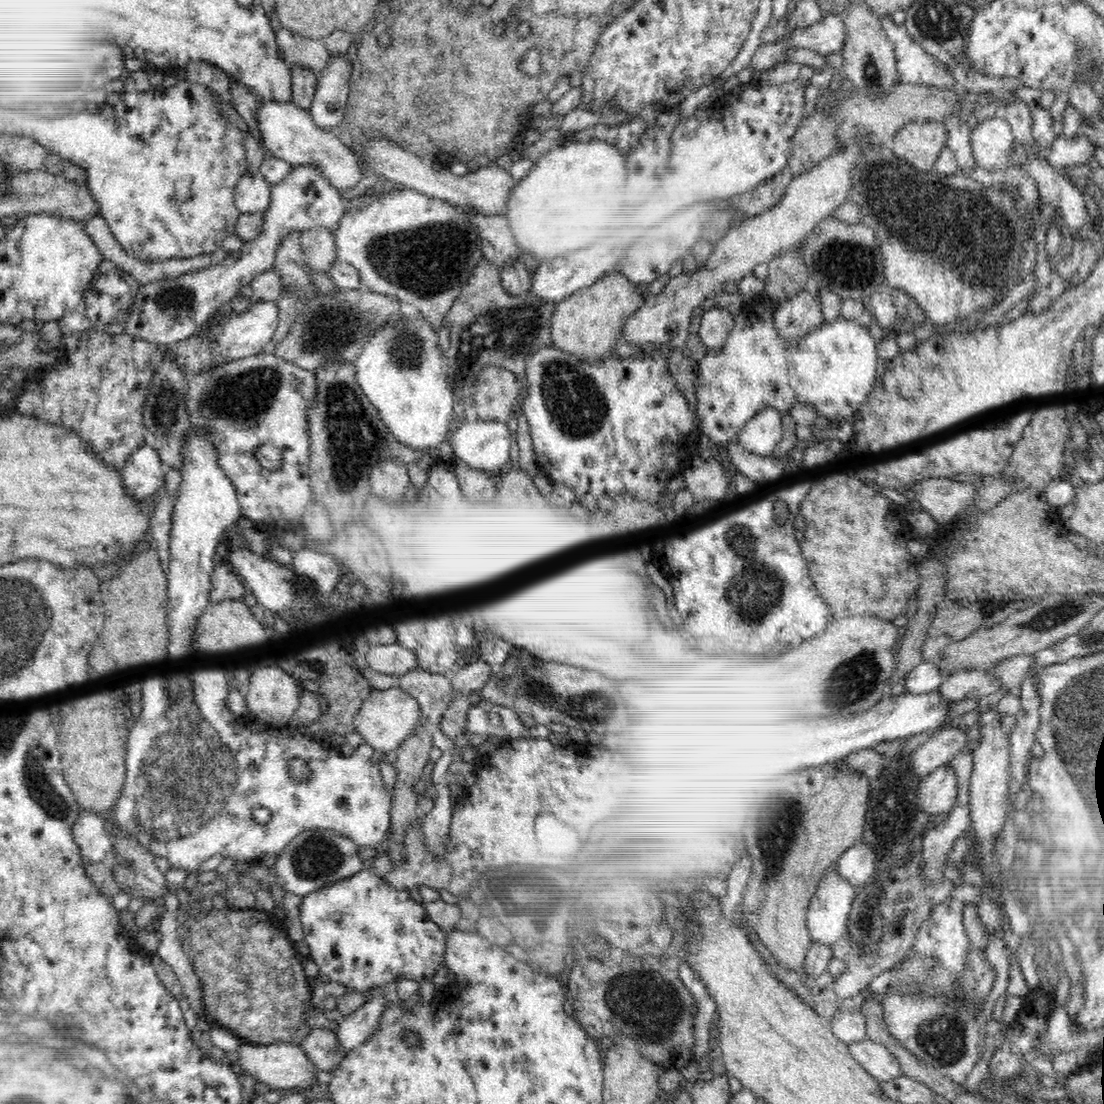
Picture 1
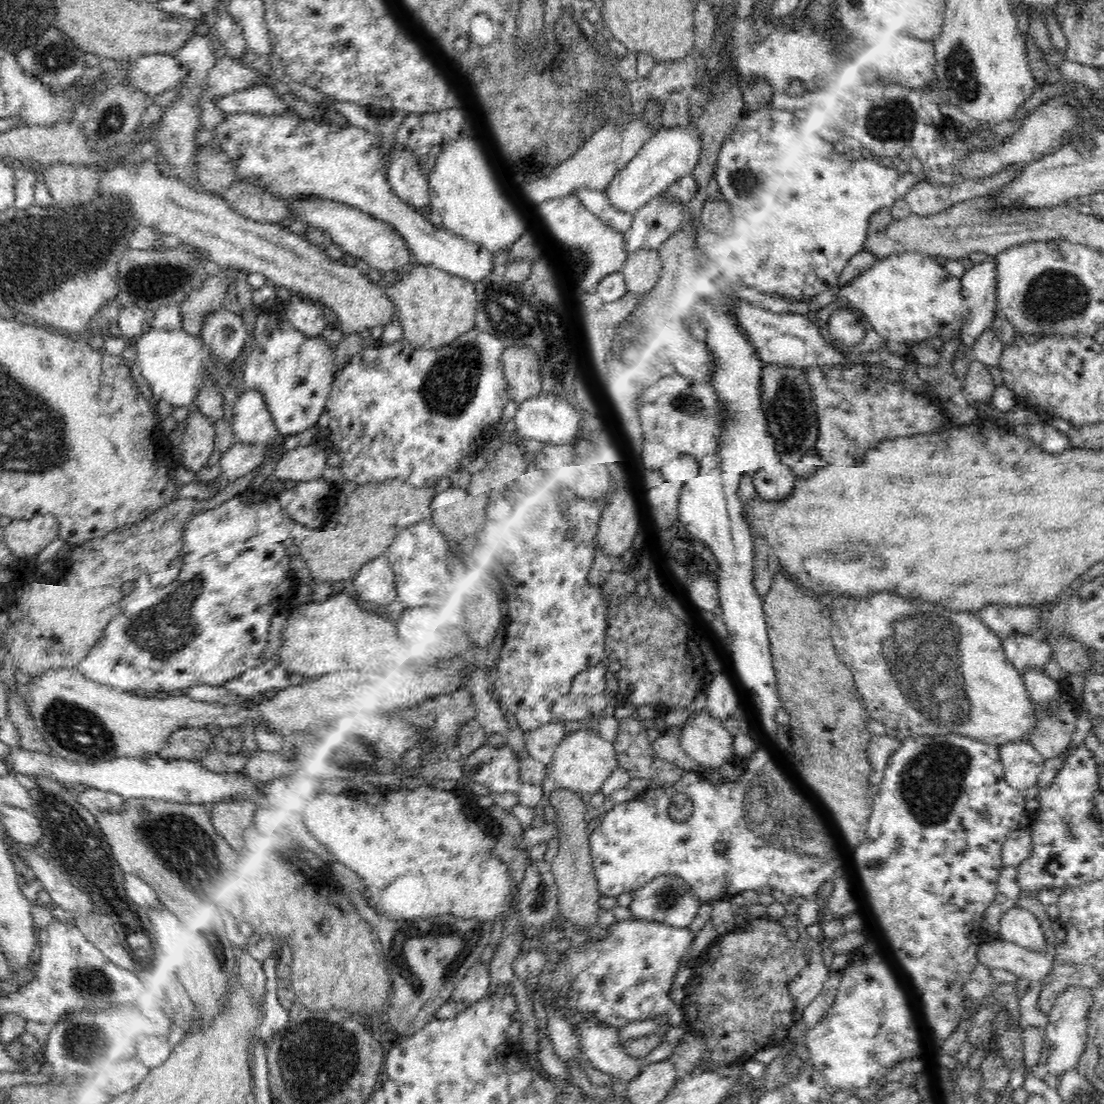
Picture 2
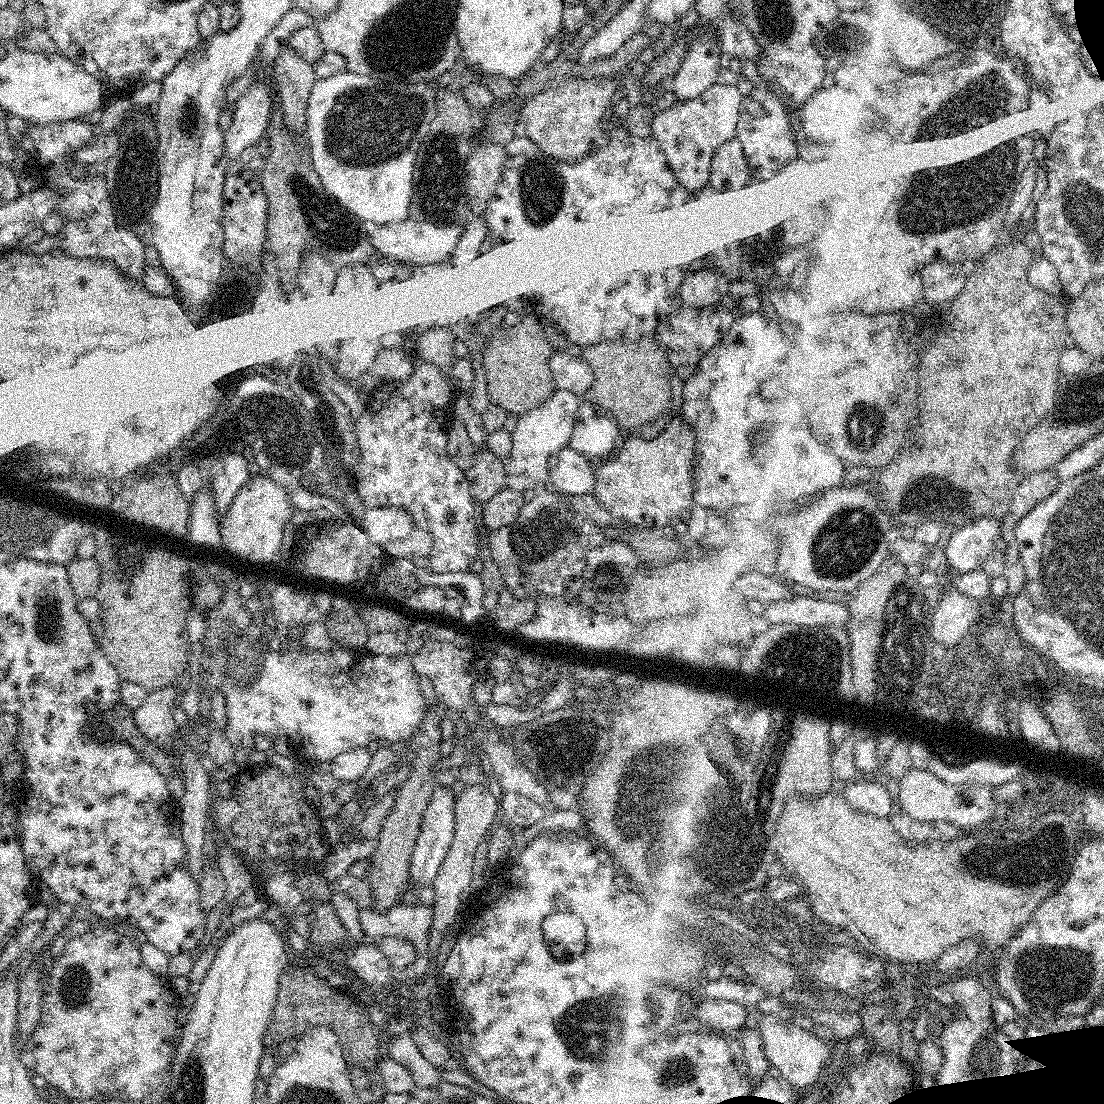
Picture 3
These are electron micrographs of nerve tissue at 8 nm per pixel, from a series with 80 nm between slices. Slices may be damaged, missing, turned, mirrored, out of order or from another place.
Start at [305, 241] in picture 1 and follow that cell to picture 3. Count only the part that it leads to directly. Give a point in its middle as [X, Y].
[295, 78]

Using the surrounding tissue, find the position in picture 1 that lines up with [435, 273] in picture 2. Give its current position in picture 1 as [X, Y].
[600, 288]

